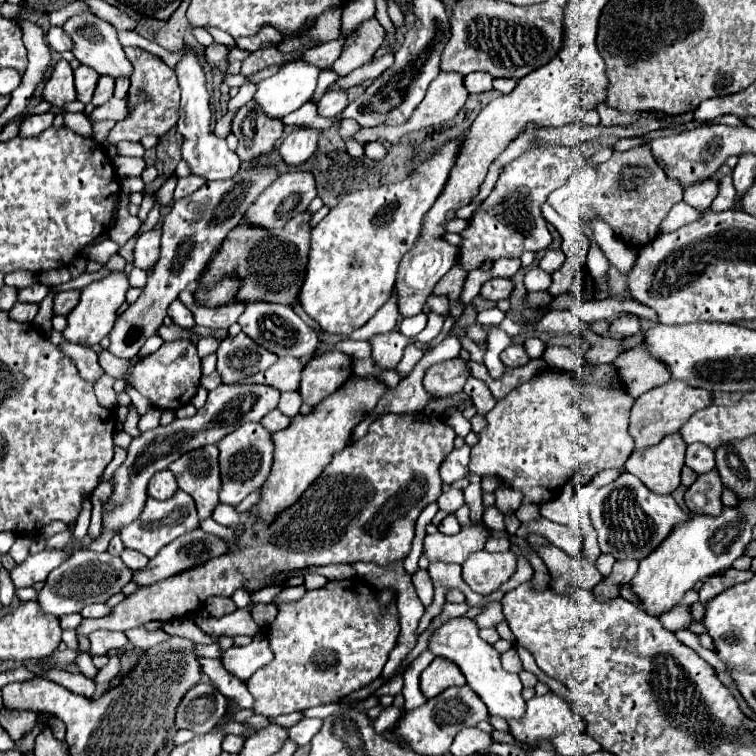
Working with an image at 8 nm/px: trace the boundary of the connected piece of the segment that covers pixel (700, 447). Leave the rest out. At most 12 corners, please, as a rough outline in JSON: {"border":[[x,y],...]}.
{"border":[[701,442],[687,446],[685,464],[695,474],[715,468],[715,452]]}

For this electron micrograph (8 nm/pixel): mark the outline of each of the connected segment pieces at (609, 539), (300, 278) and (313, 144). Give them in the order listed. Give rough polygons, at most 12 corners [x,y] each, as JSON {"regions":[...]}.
{"regions":[[[629,472],[599,488],[603,554],[643,560],[689,514]],[[311,212],[283,228],[241,220],[197,290],[237,274],[235,302],[295,306]],[[295,128],[279,152],[287,164],[305,162],[321,130]]]}

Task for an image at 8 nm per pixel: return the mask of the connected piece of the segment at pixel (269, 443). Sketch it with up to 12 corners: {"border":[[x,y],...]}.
{"border":[[261,424],[219,440],[223,504],[261,488],[273,440]]}

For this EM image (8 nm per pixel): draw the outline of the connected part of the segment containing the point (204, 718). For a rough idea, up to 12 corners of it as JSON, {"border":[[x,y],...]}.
{"border":[[201,682],[177,708],[177,728],[205,734],[227,698]]}

